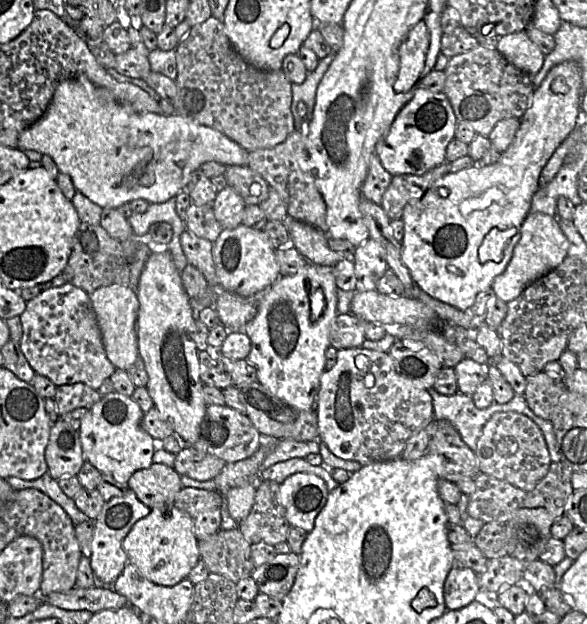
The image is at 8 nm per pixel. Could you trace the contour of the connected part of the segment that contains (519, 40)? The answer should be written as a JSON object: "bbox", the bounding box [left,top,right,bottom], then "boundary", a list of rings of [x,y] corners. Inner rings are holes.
{"bbox":[496,31,545,77],"boundary":[[[525,31],[502,36],[496,49],[510,63],[531,77],[541,70],[545,59],[543,52]]]}

